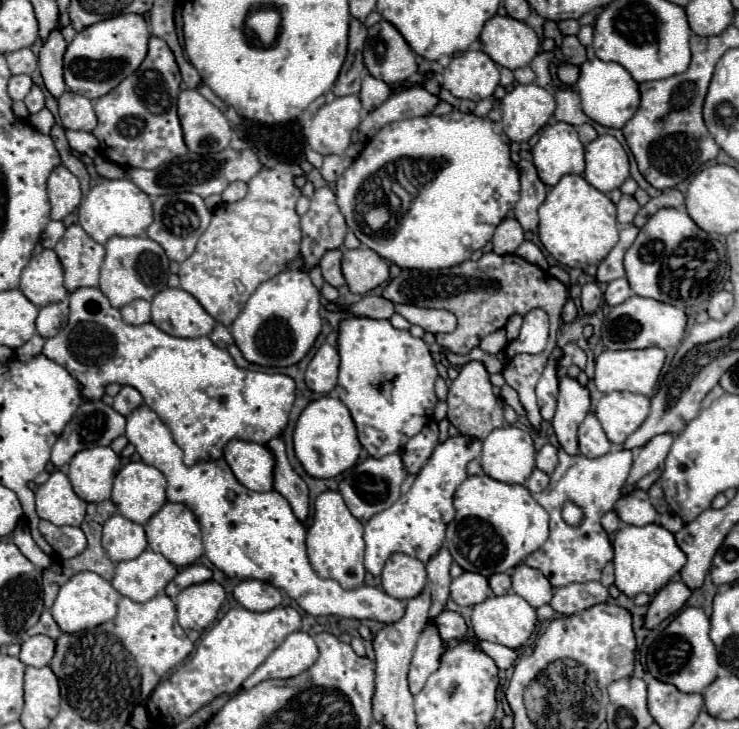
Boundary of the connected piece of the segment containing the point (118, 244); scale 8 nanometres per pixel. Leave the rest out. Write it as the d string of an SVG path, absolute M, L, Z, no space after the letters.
M113 236L105 244L107 256L101 266L101 292L107 296L113 308L123 308L125 304L143 298L151 300L157 292L167 288L167 278L169 278L169 258L165 256L165 250L149 238L123 238L123 236Z

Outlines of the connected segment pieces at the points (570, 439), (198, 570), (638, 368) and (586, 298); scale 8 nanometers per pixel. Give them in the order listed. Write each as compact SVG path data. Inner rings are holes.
M569 376L561 378L553 428L561 448L567 454L579 454L577 428L579 428L579 422L587 416L589 404L591 404L591 398L587 388L583 388L577 380Z
M191 564L191 566L179 570L179 574L167 584L165 592L171 598L175 598L177 592L181 592L183 588L189 588L189 586L201 584L201 582L207 582L207 580L211 580L211 576L213 576L213 572L207 566L203 566L203 564Z
M651 346L645 350L605 350L595 360L595 386L601 392L615 392L615 390L629 390L643 396L653 396L653 388L665 364L665 350Z
M589 282L583 286L583 292L581 292L581 308L585 314L593 314L597 310L597 306L601 304L601 298L603 298L603 290L597 282Z

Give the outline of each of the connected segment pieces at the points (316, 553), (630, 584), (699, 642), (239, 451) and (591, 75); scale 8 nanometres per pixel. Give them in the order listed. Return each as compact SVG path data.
M323 492L317 496L313 524L307 530L307 552L313 570L321 578L337 580L345 590L363 584L365 578L363 524L359 520L353 520L353 514L347 510L339 492Z
M647 524L647 526L621 526L613 536L613 564L615 564L615 586L627 594L629 598L635 598L637 594L645 592L653 596L659 592L679 570L685 566L685 552L677 546L675 536L665 530L659 524Z
M689 606L679 612L679 616L661 632L661 636L653 642L653 660L647 656L647 672L657 680L665 680L667 684L675 684L681 692L703 692L717 678L717 650L709 638L709 618L697 608Z
M233 440L225 448L223 458L245 488L255 490L255 492L273 490L275 456L267 446Z
M599 58L587 60L579 66L579 80L577 80L581 104L585 114L607 128L623 128L627 120L639 108L639 84L629 76L629 72L617 62L603 62Z

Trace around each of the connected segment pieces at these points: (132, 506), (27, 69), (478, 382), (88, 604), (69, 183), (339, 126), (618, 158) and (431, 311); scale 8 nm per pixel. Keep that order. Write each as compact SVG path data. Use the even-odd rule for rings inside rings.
M141 460L125 464L113 482L113 502L125 518L145 524L165 502L165 476Z
M21 48L21 50L9 52L5 58L7 58L9 70L13 74L33 74L37 68L37 56L33 54L31 48Z
M467 362L461 370L459 376L451 382L449 394L447 394L447 404L449 404L449 420L451 424L467 436L477 436L479 440L485 440L485 436L495 430L505 426L503 418L503 402L493 394L491 382L489 382L489 372L481 362Z
M79 572L67 584L61 586L55 604L51 608L51 614L59 624L61 632L79 632L111 620L117 614L117 602L119 592L105 578L97 576L95 572Z
M63 164L51 172L51 176L47 180L47 192L49 192L49 200L51 200L51 218L53 220L63 220L81 202L79 180Z
M341 96L319 108L307 142L319 154L343 154L351 144L351 134L361 122L361 102L357 96Z
M609 134L597 136L585 146L587 168L583 178L601 192L619 188L629 178L629 158L623 146Z
M397 304L395 312L407 318L411 324L421 326L425 332L431 334L453 332L457 326L457 318L449 310L435 310L435 308L421 308L413 304Z

